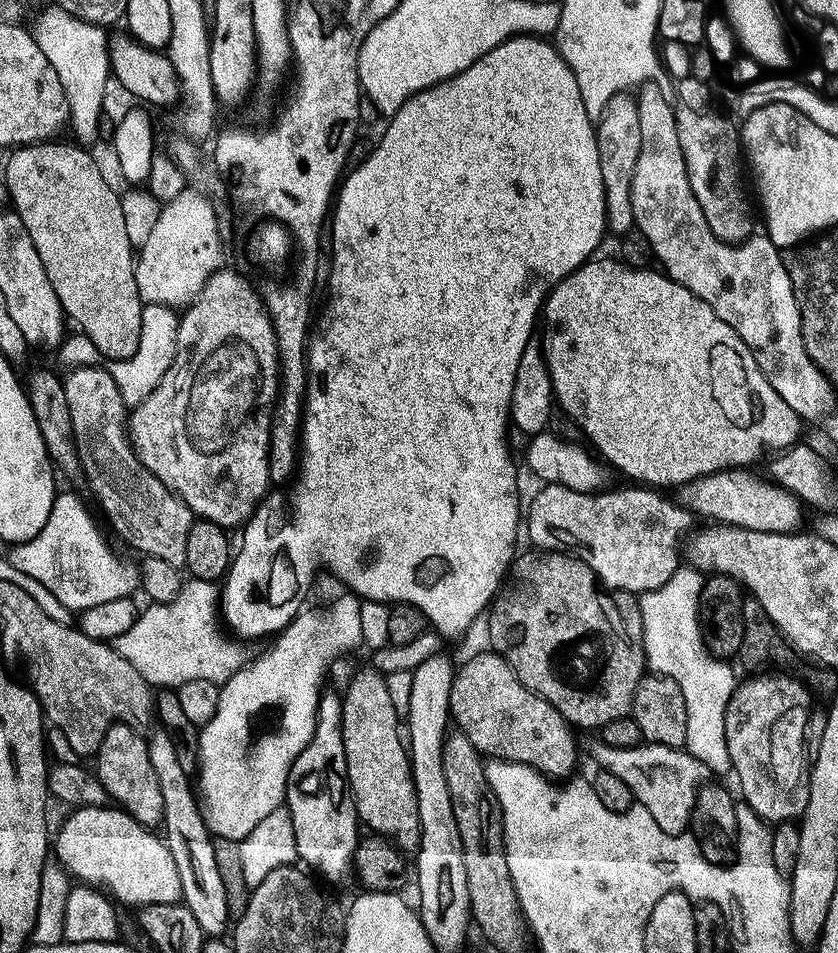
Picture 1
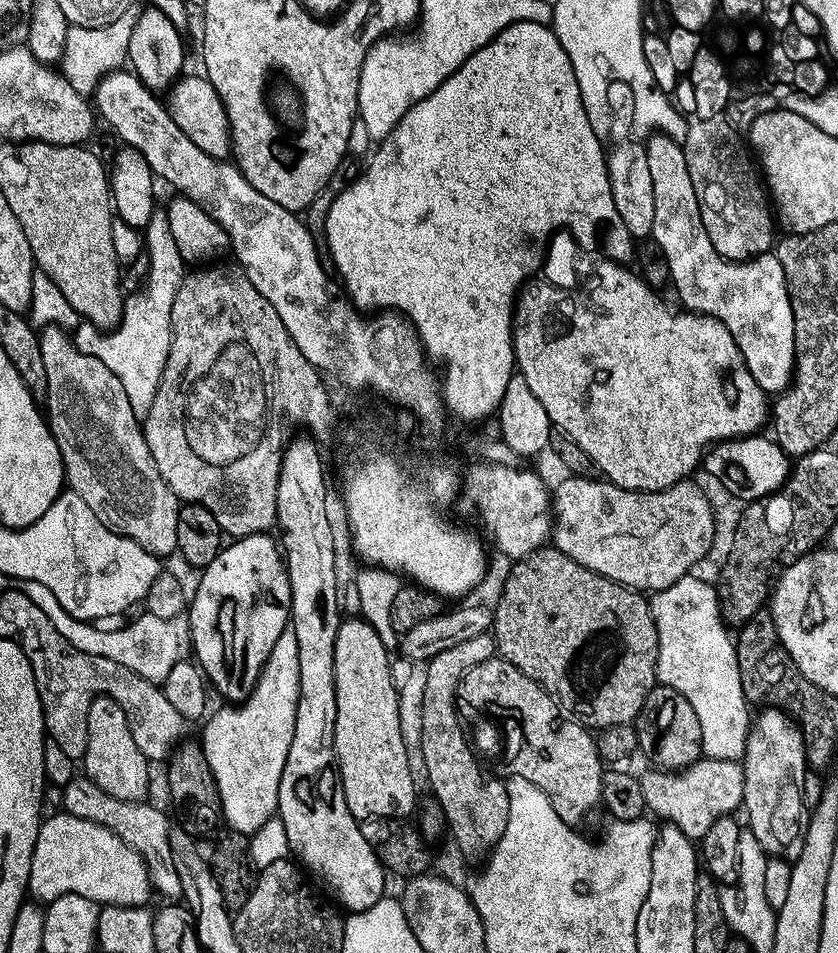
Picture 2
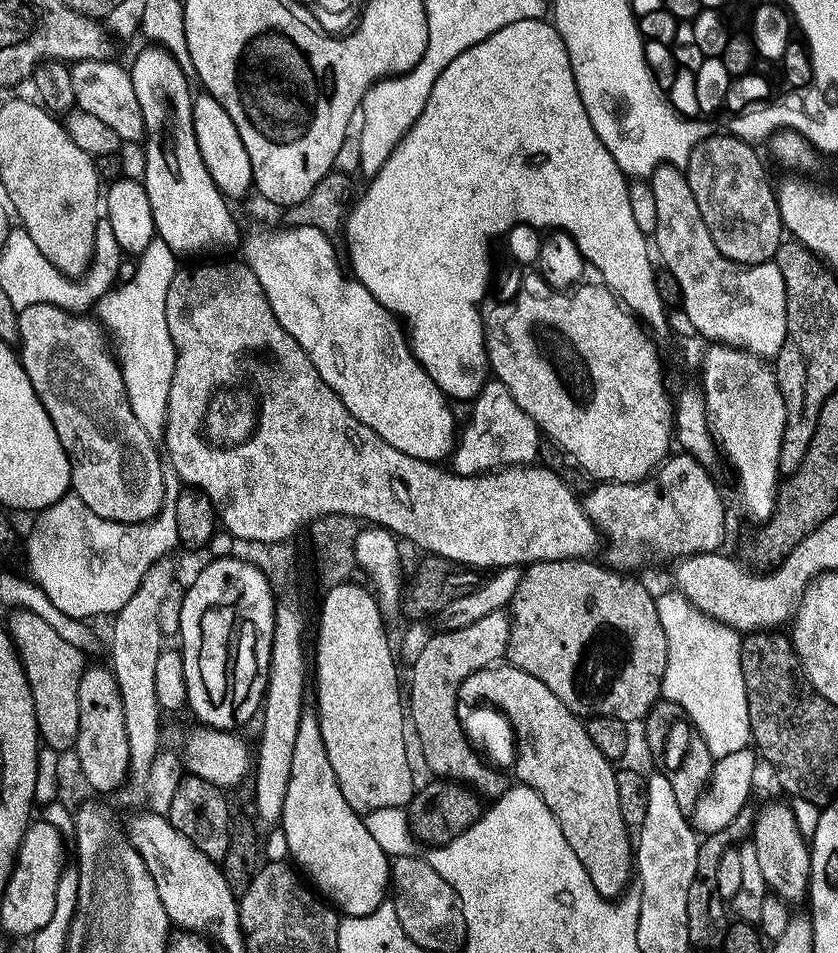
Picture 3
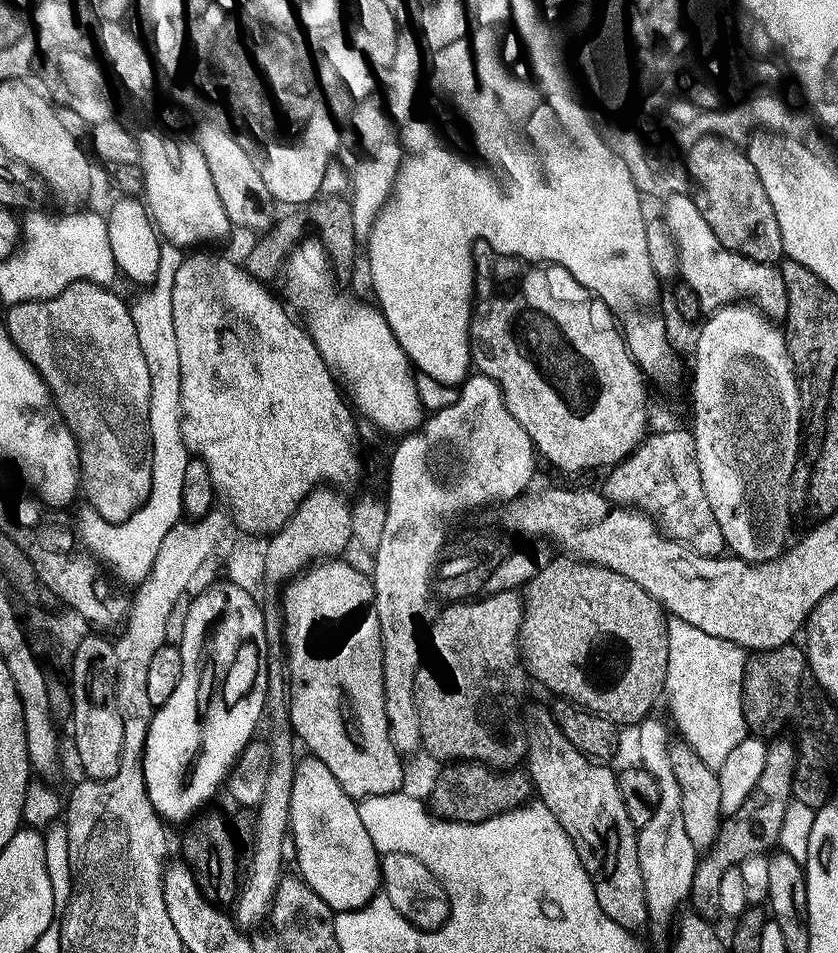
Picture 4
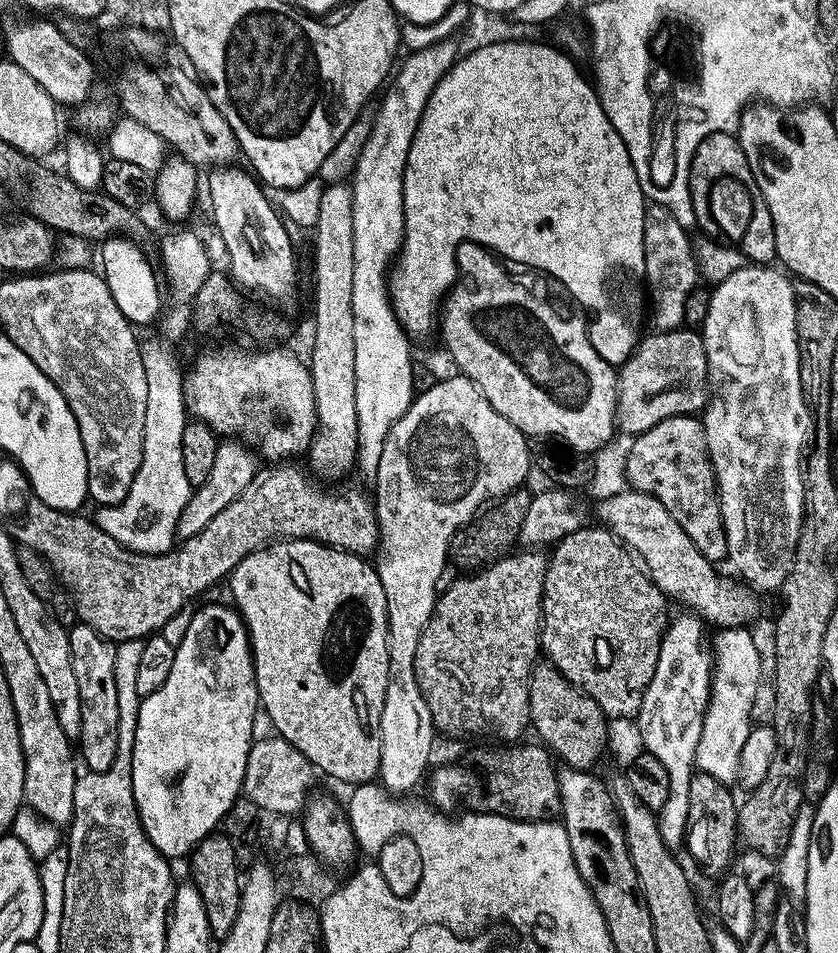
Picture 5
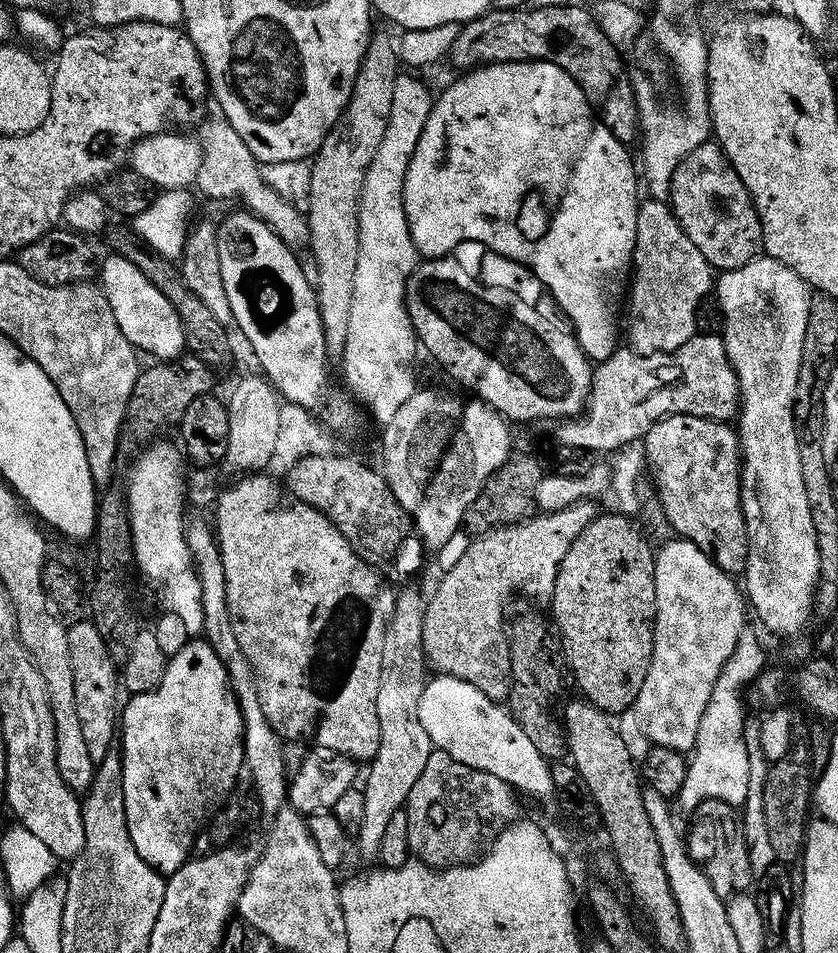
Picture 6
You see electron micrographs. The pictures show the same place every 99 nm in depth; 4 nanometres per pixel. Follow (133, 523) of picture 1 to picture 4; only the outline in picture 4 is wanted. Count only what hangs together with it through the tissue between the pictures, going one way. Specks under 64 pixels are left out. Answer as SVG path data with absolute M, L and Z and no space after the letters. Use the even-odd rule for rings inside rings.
M76 280L71 284L66 284L54 297L45 300L22 301L11 305L7 309L8 321L6 327L8 336L12 339L12 344L24 355L34 366L37 374L44 379L44 385L48 387L48 392L52 395L52 402L60 416L64 419L64 424L70 430L70 434L76 443L76 453L80 459L80 486L79 491L85 496L87 507L101 520L109 520L112 524L117 524L123 520L128 520L130 514L137 512L144 505L144 499L150 494L152 489L152 440L148 437L148 395L150 394L150 370L146 367L146 358L142 354L142 346L138 342L138 334L134 330L134 320L129 305L124 304L120 296L115 296L111 287L100 287L89 281Z

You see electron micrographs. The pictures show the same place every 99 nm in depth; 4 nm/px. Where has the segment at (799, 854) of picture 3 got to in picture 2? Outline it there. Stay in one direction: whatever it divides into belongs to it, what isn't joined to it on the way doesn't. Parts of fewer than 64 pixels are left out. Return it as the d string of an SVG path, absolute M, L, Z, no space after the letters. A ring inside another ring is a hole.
M765 707L763 710L757 712L760 713L758 713L757 716L755 713L754 719L751 721L748 729L748 736L745 738L745 750L742 757L742 767L744 769L744 802L742 805L742 812L745 812L748 816L754 815L755 812L792 812L792 816L784 816L781 820L759 820L758 817L752 816L749 818L748 824L746 822L746 828L747 831L754 834L754 838L758 842L758 846L769 857L794 862L798 858L798 854L802 854L802 842L804 841L804 835L808 832L808 817L810 815L809 809L805 805L803 794L803 778L805 776L806 769L808 768L808 756L804 752L804 733L801 732L796 721L780 708Z

